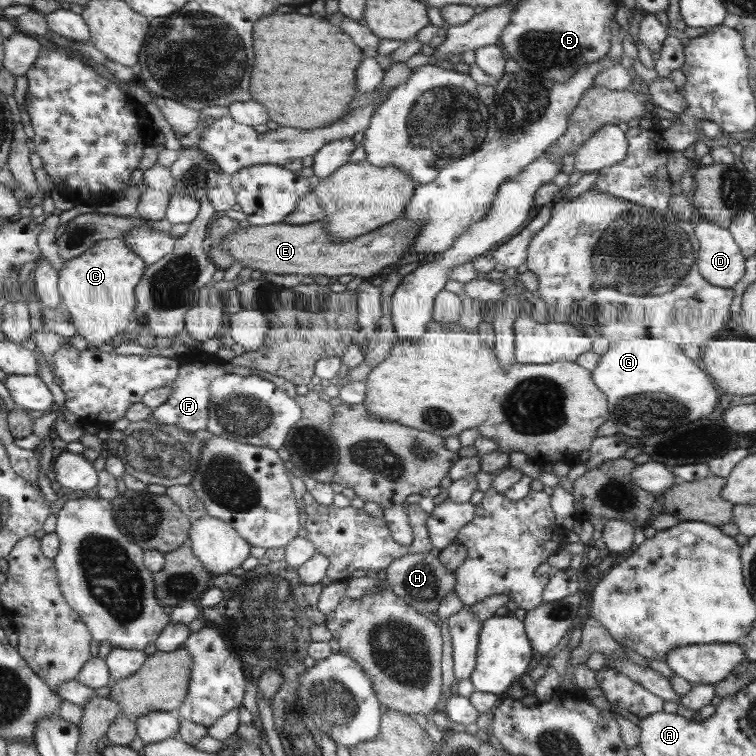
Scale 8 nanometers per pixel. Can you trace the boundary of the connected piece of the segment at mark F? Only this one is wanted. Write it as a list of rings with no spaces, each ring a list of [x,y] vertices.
[[[192,348],[184,355],[174,358],[179,367],[177,378],[172,382],[169,396],[165,402],[152,411],[151,418],[158,420],[159,424],[167,424],[168,427],[179,427],[189,432],[205,430],[209,422],[210,382],[218,376],[228,372],[223,369],[224,362],[217,356],[207,355],[203,352],[195,352]]]

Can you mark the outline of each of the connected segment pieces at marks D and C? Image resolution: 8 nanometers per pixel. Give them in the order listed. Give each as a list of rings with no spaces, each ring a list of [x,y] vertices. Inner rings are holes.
[[[701,220],[693,226],[698,249],[697,271],[707,282],[719,288],[731,288],[744,274],[745,259],[734,237],[723,227]]]
[[[121,238],[100,240],[82,252],[76,258],[64,262],[58,271],[57,288],[74,324],[75,335],[85,339],[88,347],[98,347],[100,344],[109,343],[113,336],[124,334],[127,328],[132,328],[132,321],[136,320],[135,308],[138,300],[135,298],[135,287],[145,274],[145,262]]]

